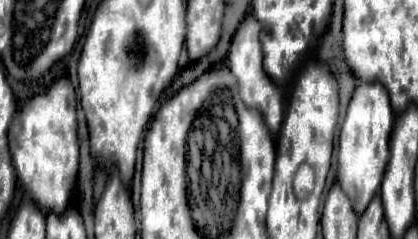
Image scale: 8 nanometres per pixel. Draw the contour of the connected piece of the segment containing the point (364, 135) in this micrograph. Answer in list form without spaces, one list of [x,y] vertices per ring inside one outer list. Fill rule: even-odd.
[[[360,82],[352,94],[346,118],[342,122],[340,138],[338,138],[338,182],[342,184],[342,188],[346,188],[346,194],[350,196],[354,210],[358,214],[366,210],[374,194],[380,190],[380,182],[388,162],[388,138],[392,132],[392,124],[394,124],[394,110],[390,108],[390,98],[386,88],[382,88],[382,84],[378,82]]]

